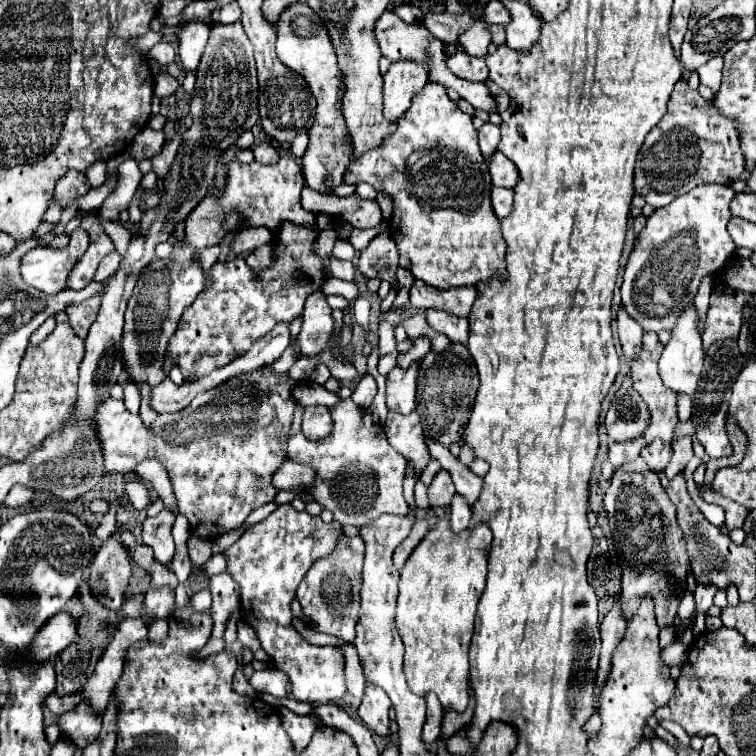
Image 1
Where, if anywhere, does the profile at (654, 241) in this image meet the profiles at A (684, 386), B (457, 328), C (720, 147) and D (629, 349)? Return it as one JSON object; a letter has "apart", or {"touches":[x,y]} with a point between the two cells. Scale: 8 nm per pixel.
{"A":{"touches":[681,312]},"B":"apart","C":{"touches":[690,190]},"D":{"touches":[632,317]}}

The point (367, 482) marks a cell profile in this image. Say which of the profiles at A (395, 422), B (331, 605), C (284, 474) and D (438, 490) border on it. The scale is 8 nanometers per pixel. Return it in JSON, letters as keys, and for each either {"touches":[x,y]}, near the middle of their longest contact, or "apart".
{"A":{"touches":[392,445]},"B":{"touches":[350,535]},"C":{"touches":[309,467]},"D":"apart"}

